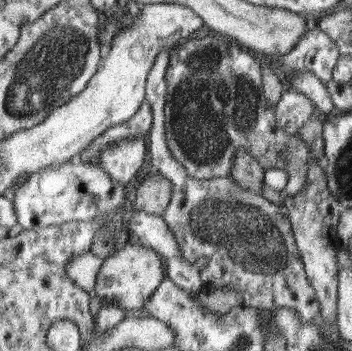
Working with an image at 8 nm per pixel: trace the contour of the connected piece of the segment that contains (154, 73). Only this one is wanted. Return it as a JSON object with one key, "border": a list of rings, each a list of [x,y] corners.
{"border":[[[163,48],[155,63],[149,69],[148,84],[145,85],[147,91],[147,102],[152,106],[153,124],[149,134],[149,154],[151,154],[151,164],[155,171],[163,174],[165,179],[172,183],[172,201],[165,209],[162,218],[171,230],[173,237],[179,244],[181,258],[187,262],[201,265],[200,274],[204,280],[206,288],[225,288],[237,291],[242,298],[243,307],[251,307],[257,310],[275,308],[293,309],[299,316],[301,324],[311,322],[320,314],[320,302],[316,298],[311,283],[308,281],[307,271],[304,269],[304,261],[295,250],[295,232],[291,232],[291,224],[285,216],[279,218],[279,210],[275,204],[267,202],[265,198],[245,190],[235,178],[209,178],[201,181],[194,178],[193,174],[188,174],[184,167],[175,161],[175,158],[168,152],[167,138],[165,138],[165,101],[167,94],[167,80],[165,71],[169,65],[170,51]]]}

